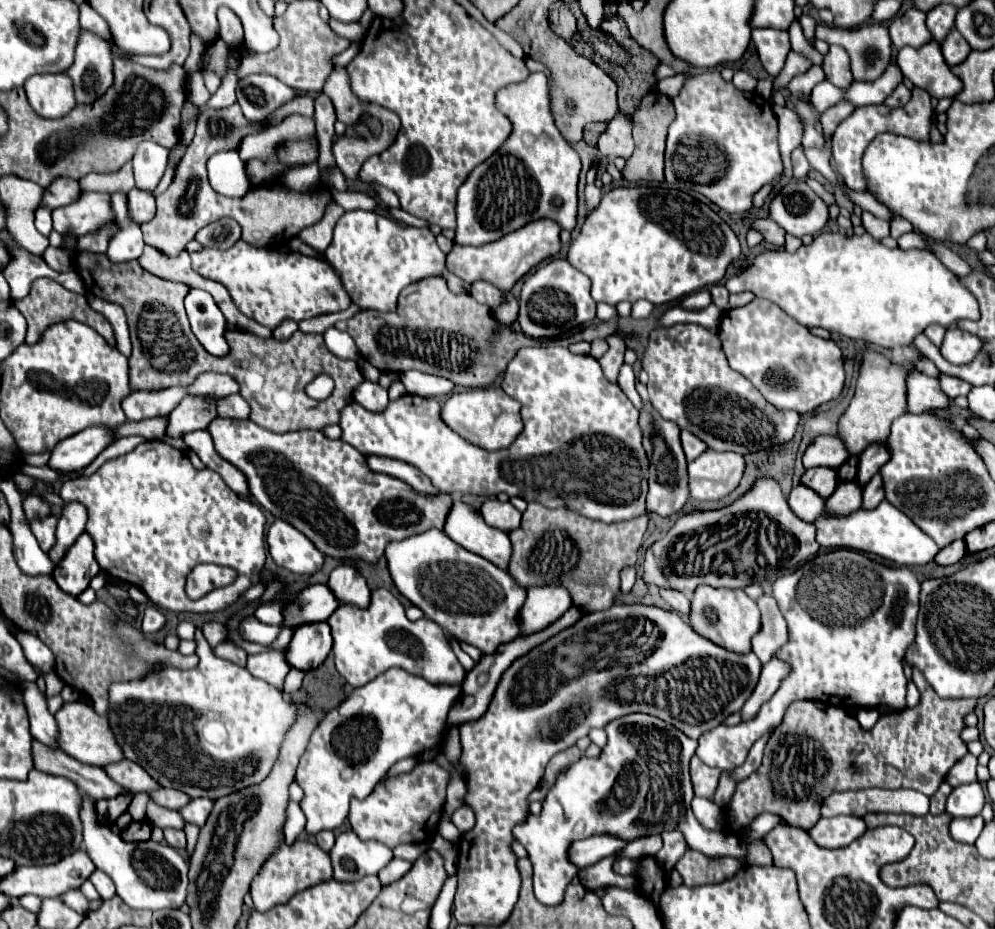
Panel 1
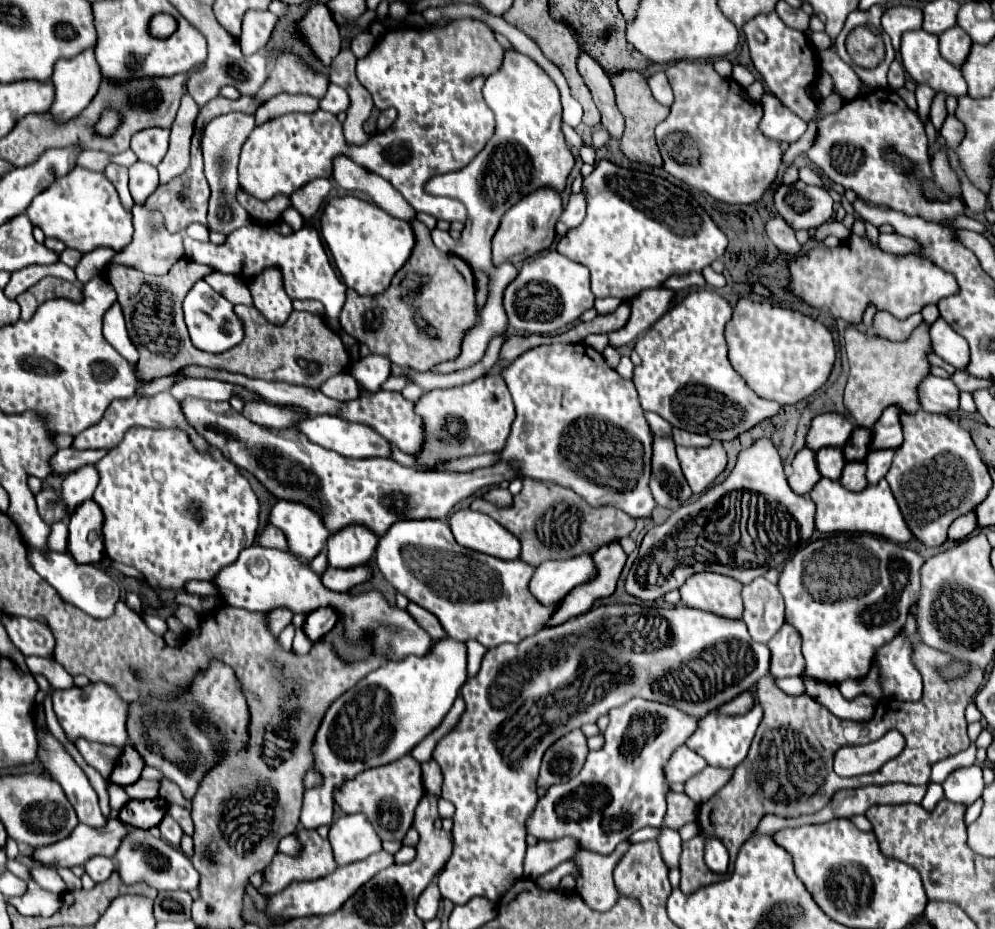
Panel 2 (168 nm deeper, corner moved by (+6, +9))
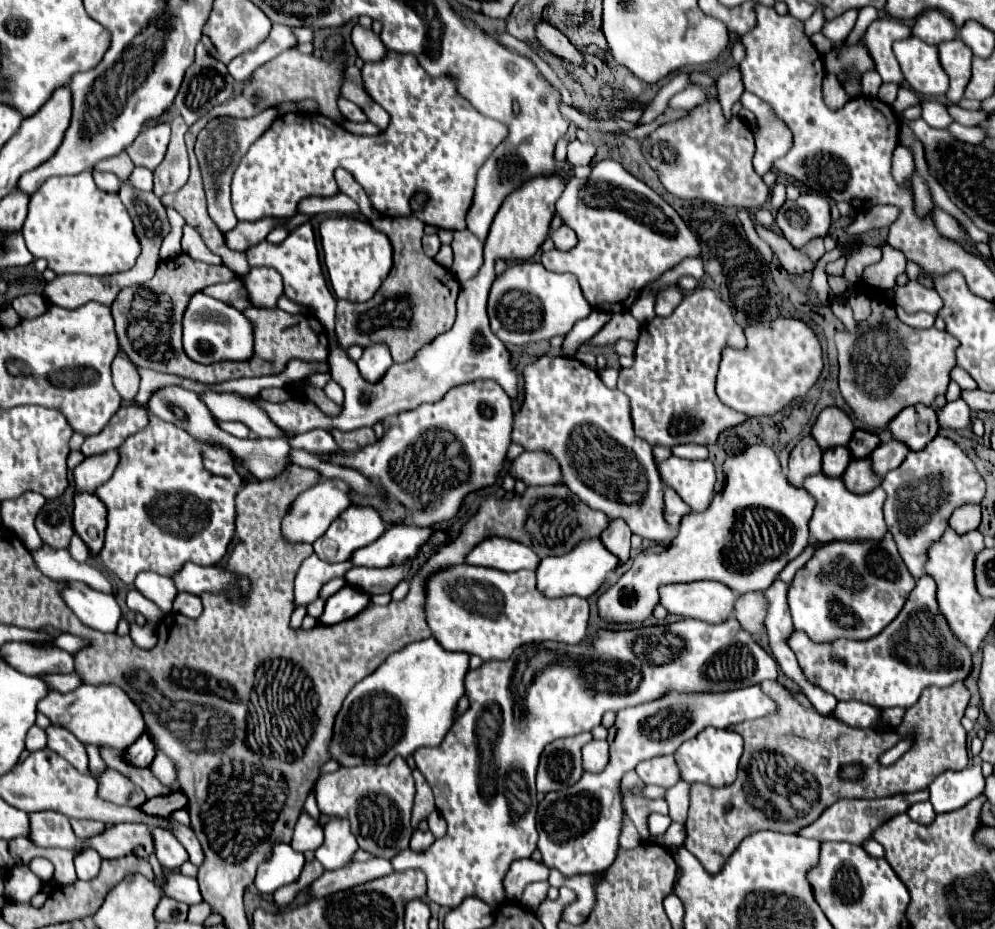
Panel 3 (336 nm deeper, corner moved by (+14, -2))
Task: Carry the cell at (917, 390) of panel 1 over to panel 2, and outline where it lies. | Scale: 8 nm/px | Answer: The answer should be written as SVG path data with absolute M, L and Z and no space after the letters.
M929 375L919 389L921 405L927 413L949 413L959 409L959 389L953 381Z

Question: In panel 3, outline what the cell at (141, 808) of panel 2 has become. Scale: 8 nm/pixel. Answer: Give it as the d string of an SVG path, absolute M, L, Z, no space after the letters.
M173 792L169 796L157 796L153 800L147 800L141 806L141 812L149 812L149 816L171 816L171 812L185 808L187 800L183 792Z

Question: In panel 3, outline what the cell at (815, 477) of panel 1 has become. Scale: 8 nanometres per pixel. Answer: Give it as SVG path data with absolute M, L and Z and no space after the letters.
M845 446L831 448L823 452L823 470L821 472L825 476L843 476L849 462L851 462L851 454Z

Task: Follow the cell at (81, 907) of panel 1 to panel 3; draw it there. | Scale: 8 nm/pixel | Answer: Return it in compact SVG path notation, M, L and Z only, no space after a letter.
M15 864L5 874L5 898L15 902L29 902L37 892L43 892L47 882L43 882L39 876L35 876L29 866Z

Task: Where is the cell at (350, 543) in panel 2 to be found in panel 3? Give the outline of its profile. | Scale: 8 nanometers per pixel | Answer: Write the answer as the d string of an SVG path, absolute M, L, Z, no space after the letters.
M349 506L313 544L313 548L321 560L337 564L351 560L355 550L373 544L383 532L385 524L377 510Z

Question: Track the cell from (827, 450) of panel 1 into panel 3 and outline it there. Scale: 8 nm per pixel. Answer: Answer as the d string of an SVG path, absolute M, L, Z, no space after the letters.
M825 408L817 422L811 428L811 436L817 440L817 446L821 450L827 448L837 448L837 446L847 446L847 442L853 436L853 422L851 418L839 410L839 408Z

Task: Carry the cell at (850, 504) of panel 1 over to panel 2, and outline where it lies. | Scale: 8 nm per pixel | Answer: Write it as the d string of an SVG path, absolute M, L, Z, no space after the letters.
M851 461L851 463L847 463L845 469L843 469L843 475L841 475L841 483L847 489L863 491L869 485L867 477L865 477L865 469L867 469L867 465L863 461Z

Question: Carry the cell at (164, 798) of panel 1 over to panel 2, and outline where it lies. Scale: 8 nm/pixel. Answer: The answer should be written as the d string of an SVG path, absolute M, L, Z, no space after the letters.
M139 779L133 785L125 785L123 789L129 795L129 799L141 799L141 801L145 801L145 799L153 799L153 797L159 795L159 781Z

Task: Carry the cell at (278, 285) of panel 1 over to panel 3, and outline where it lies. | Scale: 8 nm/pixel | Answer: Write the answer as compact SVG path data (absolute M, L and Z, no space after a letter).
M301 224L295 230L289 232L289 236L281 244L269 244L267 240L259 242L257 246L249 248L247 252L247 262L251 268L257 266L269 266L275 268L283 276L283 286L285 286L285 296L297 304L305 304L315 310L317 320L327 328L329 334L333 334L335 328L335 296L329 292L321 264L319 264L319 254L315 246L315 234L311 224Z

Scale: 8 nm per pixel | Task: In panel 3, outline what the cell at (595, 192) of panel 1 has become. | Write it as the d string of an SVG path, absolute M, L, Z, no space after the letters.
M569 226L557 228L555 232L551 232L551 238L555 242L555 248L559 248L559 250L569 250L569 248L573 248L577 244L577 236Z

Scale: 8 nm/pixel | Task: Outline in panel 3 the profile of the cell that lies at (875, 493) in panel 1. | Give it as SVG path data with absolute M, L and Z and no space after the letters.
M889 440L871 452L871 456L869 456L871 468L873 468L873 472L877 472L877 476L885 476L891 468L897 468L905 460L907 454L909 454L909 450L901 442Z

